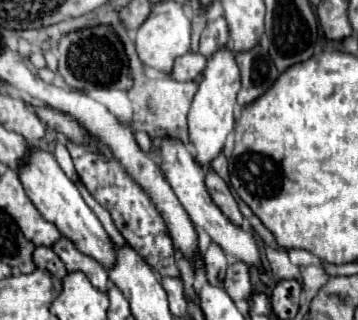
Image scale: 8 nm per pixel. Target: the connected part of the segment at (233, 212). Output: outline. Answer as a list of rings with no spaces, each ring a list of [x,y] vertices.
[[[208,168],[208,172],[206,172],[206,188],[208,188],[208,194],[210,194],[212,202],[214,202],[234,224],[240,226],[242,214],[240,214],[240,210],[238,210],[238,204],[236,204],[234,196],[230,194],[228,184],[226,184],[224,180],[220,180],[220,176],[218,176],[212,168]]]

